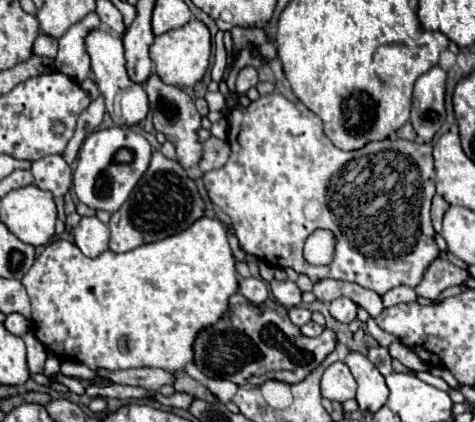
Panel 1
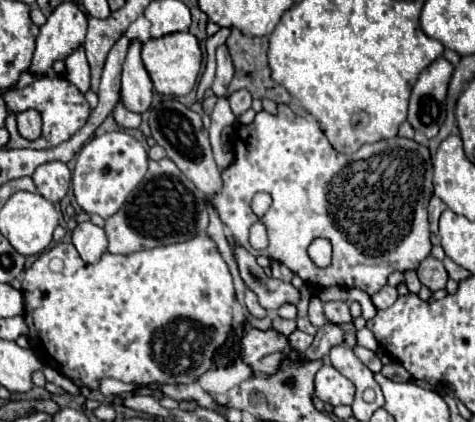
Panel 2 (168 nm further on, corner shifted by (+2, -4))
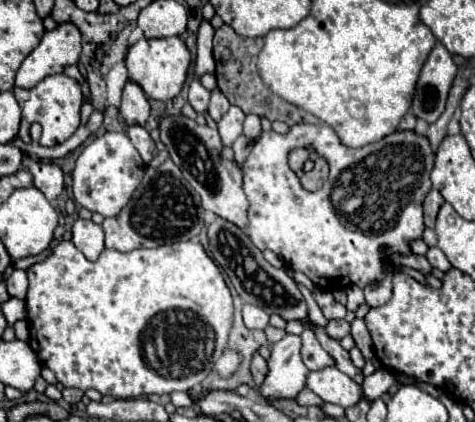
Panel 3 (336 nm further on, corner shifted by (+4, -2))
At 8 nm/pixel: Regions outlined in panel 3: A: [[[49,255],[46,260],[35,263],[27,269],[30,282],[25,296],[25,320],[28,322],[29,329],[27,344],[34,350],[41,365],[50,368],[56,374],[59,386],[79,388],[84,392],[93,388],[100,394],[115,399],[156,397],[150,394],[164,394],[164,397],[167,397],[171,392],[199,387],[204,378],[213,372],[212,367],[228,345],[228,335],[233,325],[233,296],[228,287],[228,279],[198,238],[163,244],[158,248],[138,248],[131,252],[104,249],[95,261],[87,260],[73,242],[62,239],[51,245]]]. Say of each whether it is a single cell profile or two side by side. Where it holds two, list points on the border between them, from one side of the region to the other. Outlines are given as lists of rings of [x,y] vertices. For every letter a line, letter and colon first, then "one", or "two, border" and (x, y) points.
A: one

